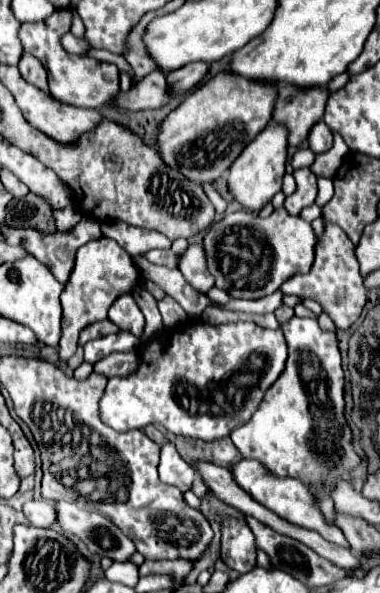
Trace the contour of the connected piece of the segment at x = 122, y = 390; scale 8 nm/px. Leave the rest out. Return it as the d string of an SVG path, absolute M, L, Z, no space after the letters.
M188 321L144 343L136 373L108 379L100 415L116 431L144 429L154 423L174 435L216 441L228 437L252 417L264 389L284 371L284 363L282 329L264 329L252 323L212 327L204 321Z

